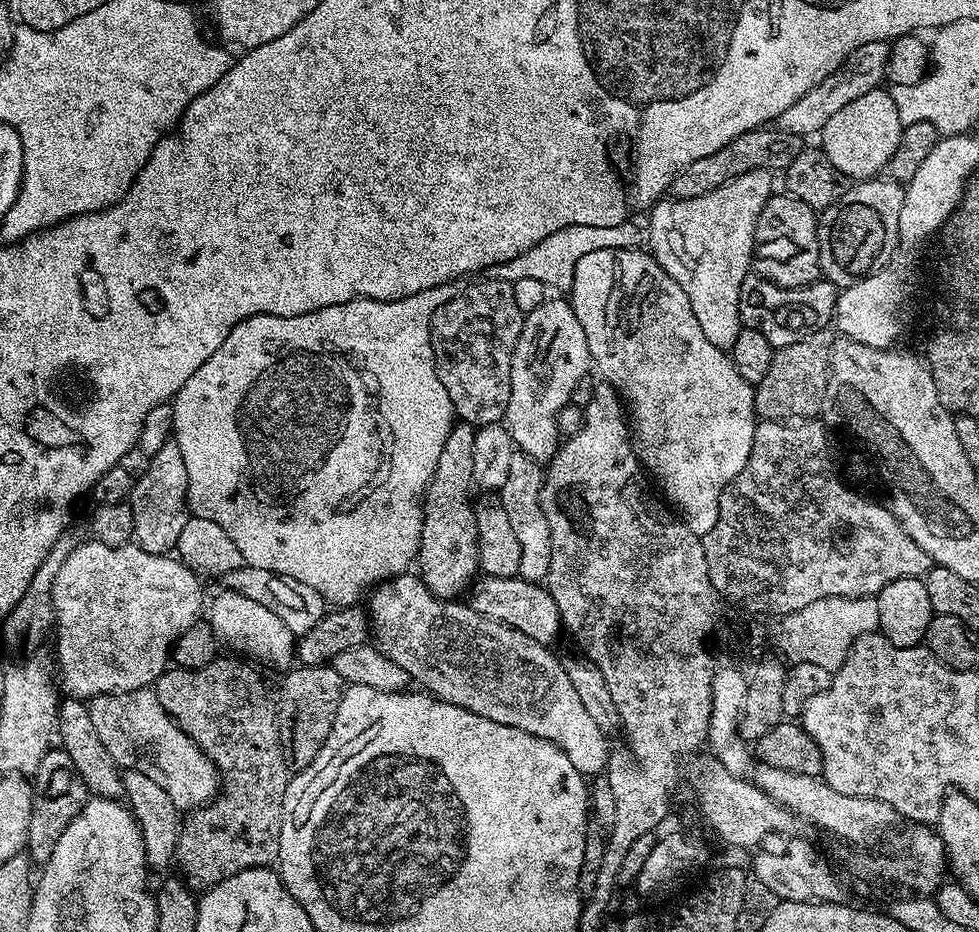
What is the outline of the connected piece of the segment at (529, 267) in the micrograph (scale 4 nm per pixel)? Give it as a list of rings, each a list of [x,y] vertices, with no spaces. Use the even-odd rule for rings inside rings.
[[[636,222],[627,224],[619,224],[618,226],[566,226],[554,230],[554,234],[550,234],[550,238],[542,238],[542,242],[538,242],[538,246],[530,246],[530,250],[526,250],[526,254],[518,254],[518,258],[510,258],[510,262],[502,262],[495,264],[486,269],[482,273],[485,280],[521,280],[522,278],[535,278],[537,282],[542,282],[549,289],[555,290],[557,293],[564,294],[571,289],[574,282],[574,266],[578,266],[578,262],[586,254],[591,254],[594,250],[610,250],[617,248],[618,250],[630,250],[631,248],[639,249],[642,244],[642,228],[636,225]]]

